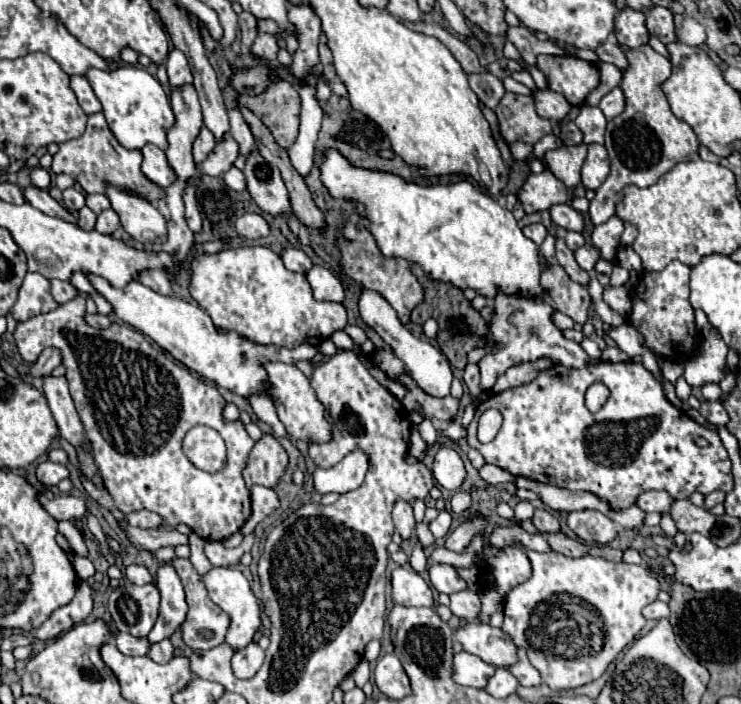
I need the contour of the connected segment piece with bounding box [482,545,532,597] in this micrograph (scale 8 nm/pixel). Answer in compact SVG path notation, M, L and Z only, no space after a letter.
M486 545L482 551L482 561L492 561L492 571L496 579L496 591L506 597L510 589L524 583L532 575L530 561L520 549L502 549L500 553L492 553L492 547Z

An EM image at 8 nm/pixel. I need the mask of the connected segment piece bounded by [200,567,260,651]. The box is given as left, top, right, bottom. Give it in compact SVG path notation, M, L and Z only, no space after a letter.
M212 567L206 575L200 577L200 581L204 583L210 599L222 607L232 623L230 623L230 629L226 633L226 643L234 649L234 651L240 651L244 649L250 641L252 641L252 635L256 633L256 629L260 627L260 605L250 589L250 583L246 581L246 577L238 571L238 569L230 569L230 567Z

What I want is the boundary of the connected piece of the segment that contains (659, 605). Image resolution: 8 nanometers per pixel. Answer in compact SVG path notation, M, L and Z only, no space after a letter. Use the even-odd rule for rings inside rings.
M654 601L654 603L650 603L648 607L644 607L642 615L644 615L646 619L664 619L664 617L670 617L670 609L668 609L668 605L662 603L662 601Z

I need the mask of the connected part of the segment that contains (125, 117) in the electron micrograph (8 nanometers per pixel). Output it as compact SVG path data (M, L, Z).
M122 65L122 67L116 67L112 71L102 71L102 69L88 69L86 71L86 79L94 91L94 95L98 97L100 105L102 105L102 113L108 121L108 127L112 131L112 135L118 139L118 143L126 149L142 149L146 143L152 143L160 149L166 149L168 147L168 141L166 141L166 131L172 127L172 107L170 107L170 101L168 101L168 95L166 91L162 89L160 81L156 77L152 77L146 69L142 67L136 67L136 65Z

